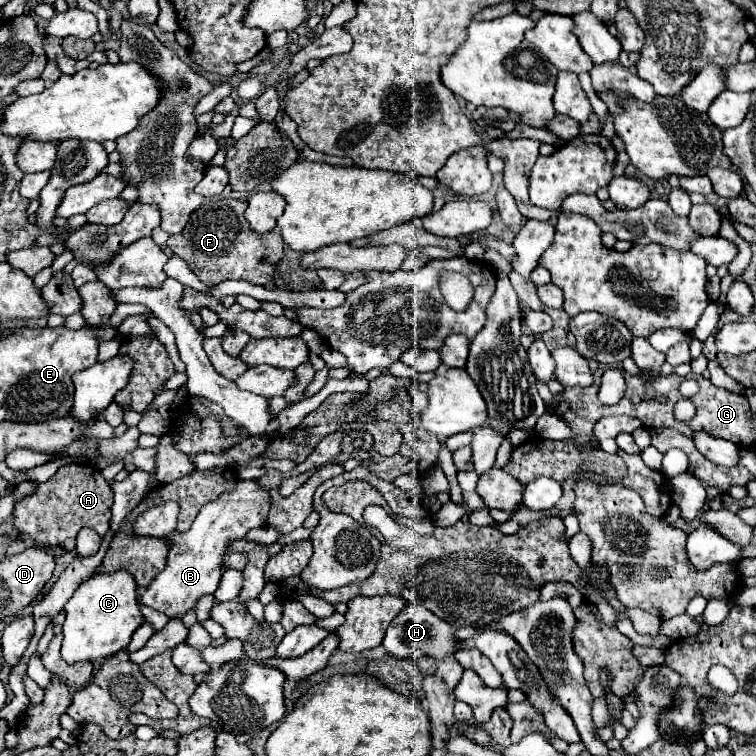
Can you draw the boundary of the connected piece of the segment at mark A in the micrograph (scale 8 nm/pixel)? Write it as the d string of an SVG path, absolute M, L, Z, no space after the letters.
M68 464L62 466L46 484L40 484L36 494L14 506L14 526L20 536L36 540L38 546L52 548L58 544L66 550L74 550L76 534L80 528L92 528L100 536L106 534L110 528L112 496L112 488L98 468Z

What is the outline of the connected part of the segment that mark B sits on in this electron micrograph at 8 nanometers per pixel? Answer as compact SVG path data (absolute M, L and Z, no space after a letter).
M238 480L236 488L224 492L214 502L202 506L200 514L192 522L192 528L184 534L178 534L176 520L178 520L178 504L166 502L158 504L146 512L142 512L132 522L132 536L154 536L168 540L168 562L166 568L154 578L154 582L144 590L142 604L164 612L168 618L182 618L186 612L196 608L196 602L206 596L214 594L222 570L222 556L226 554L230 542L244 538L252 528L266 526L266 516L270 510L270 492L266 486L258 484L256 480Z

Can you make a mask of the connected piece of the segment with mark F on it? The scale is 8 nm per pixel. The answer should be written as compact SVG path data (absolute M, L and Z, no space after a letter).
M212 198L206 206L192 212L186 228L178 236L170 236L166 246L188 262L190 270L206 284L224 280L246 280L252 284L268 284L274 280L274 266L284 258L284 242L280 234L256 234L244 218L246 202L234 198Z

